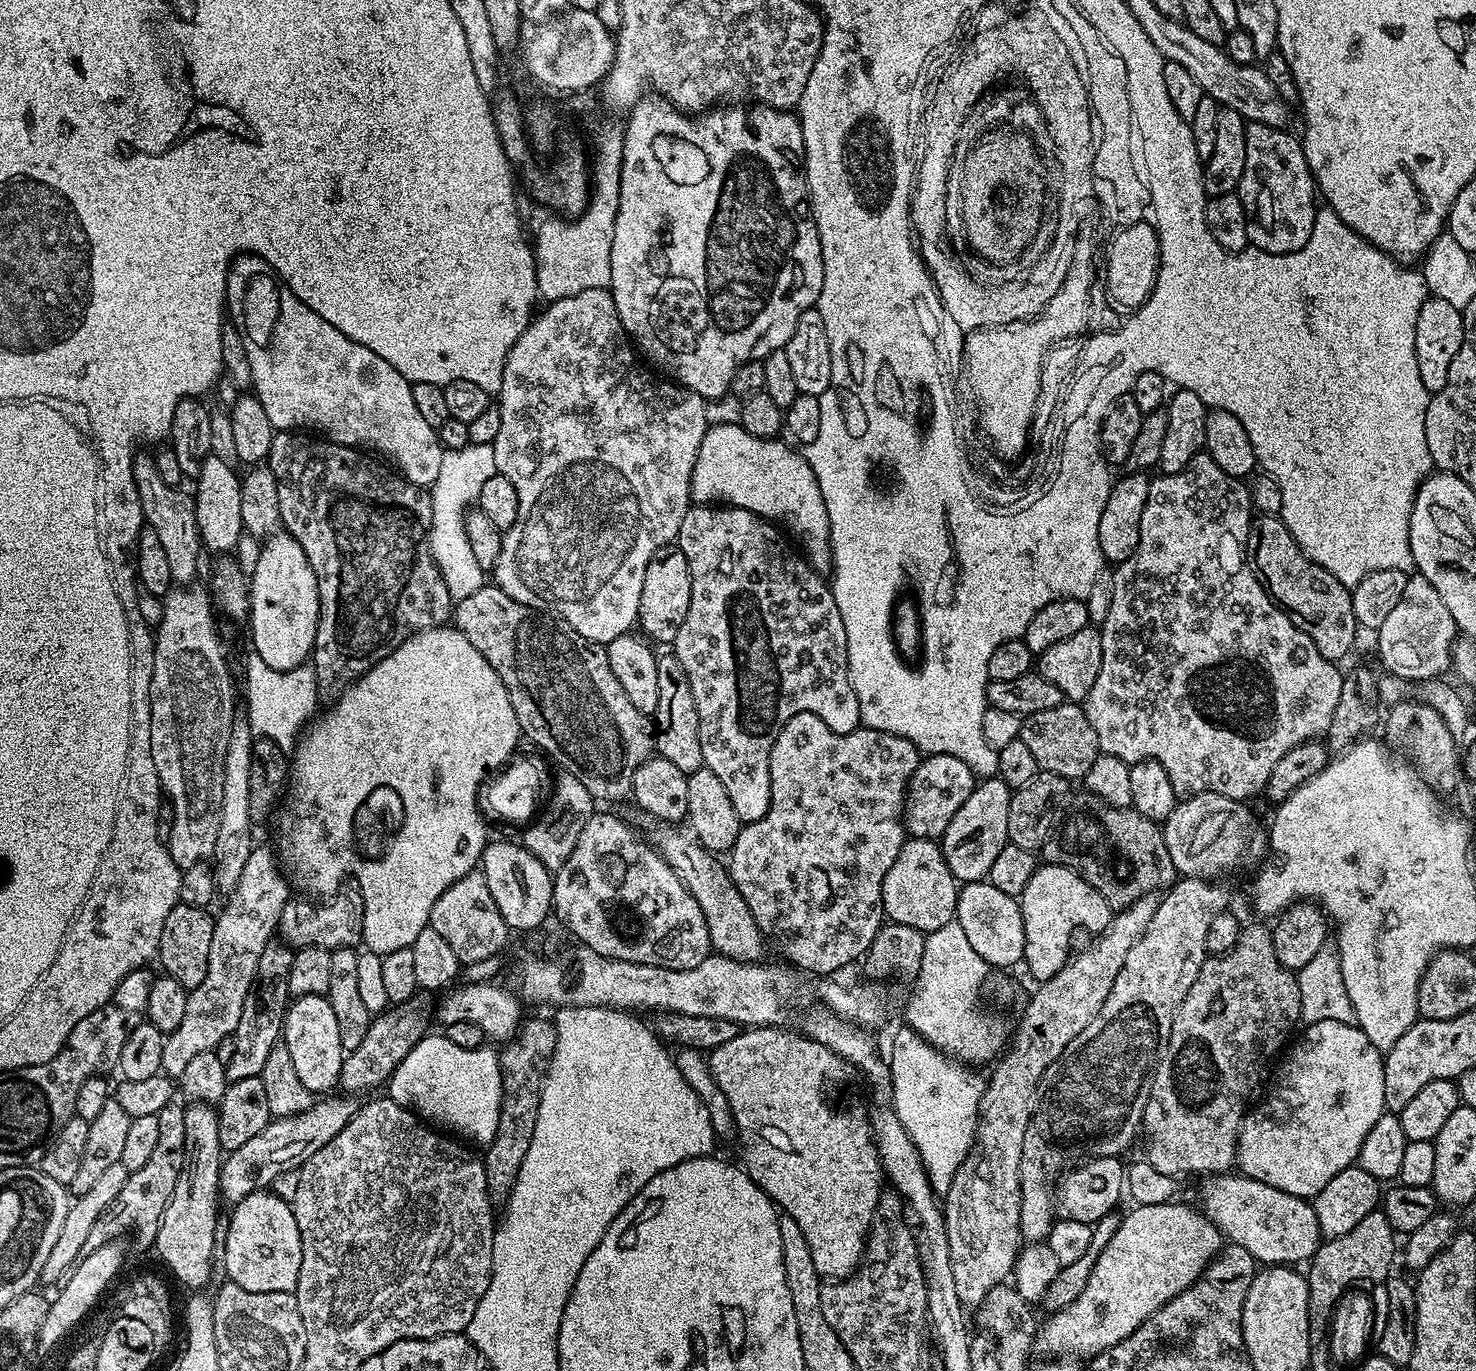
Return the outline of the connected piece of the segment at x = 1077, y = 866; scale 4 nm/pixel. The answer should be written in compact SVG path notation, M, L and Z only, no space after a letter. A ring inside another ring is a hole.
M1082 792L1067 809L1058 840L1059 836L1068 851L1062 856L1064 865L1079 872L1117 909L1127 909L1129 904L1143 896L1163 893L1178 879L1174 862L1170 862L1170 850L1166 850L1163 827L1157 821L1138 814L1133 807L1115 808L1092 793ZM1112 848L1116 851L1116 860L1108 856L1101 860L1092 857L1102 856Z

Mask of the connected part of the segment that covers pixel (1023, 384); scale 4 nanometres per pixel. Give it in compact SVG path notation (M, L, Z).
M1077 246L1074 250L1074 262L1070 262L1070 270L1066 270L1066 274L1060 281L1058 286L1058 294L1055 295L1056 300L1053 301L1052 307L1048 312L1036 321L1036 324L1022 321L1019 324L1005 324L1001 322L996 328L978 328L974 332L967 333L964 337L964 367L970 375L972 375L972 384L976 384L976 393L980 404L984 404L984 424L988 424L988 432L992 432L992 436L996 439L996 444L1000 444L1000 452L1008 452L1008 456L1014 456L1016 452L1020 452L1020 444L1024 444L1024 428L1028 428L1028 416L1032 416L1032 400L1036 400L1036 383L1040 376L1040 356L1044 356L1048 352L1055 349L1055 344L1060 344L1063 340L1068 340L1071 336L1076 336L1088 324L1088 311L1092 308L1092 290L1097 283L1097 265L1094 261L1097 259L1097 249L1095 247L1084 248Z

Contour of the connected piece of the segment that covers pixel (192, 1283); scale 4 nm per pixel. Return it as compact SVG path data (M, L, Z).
M192 1102L184 1108L186 1142L184 1161L178 1174L178 1186L160 1219L154 1251L160 1260L185 1284L188 1290L200 1290L212 1279L212 1251L218 1246L216 1202L220 1194L222 1149L218 1142L218 1112L211 1104Z

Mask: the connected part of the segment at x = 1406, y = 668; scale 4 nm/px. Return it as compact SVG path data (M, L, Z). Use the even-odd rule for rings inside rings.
M1409 575L1406 591L1398 606L1390 610L1386 622L1375 633L1383 671L1409 682L1423 682L1443 677L1452 667L1452 646L1458 639L1454 614L1442 602L1442 594L1422 575Z

